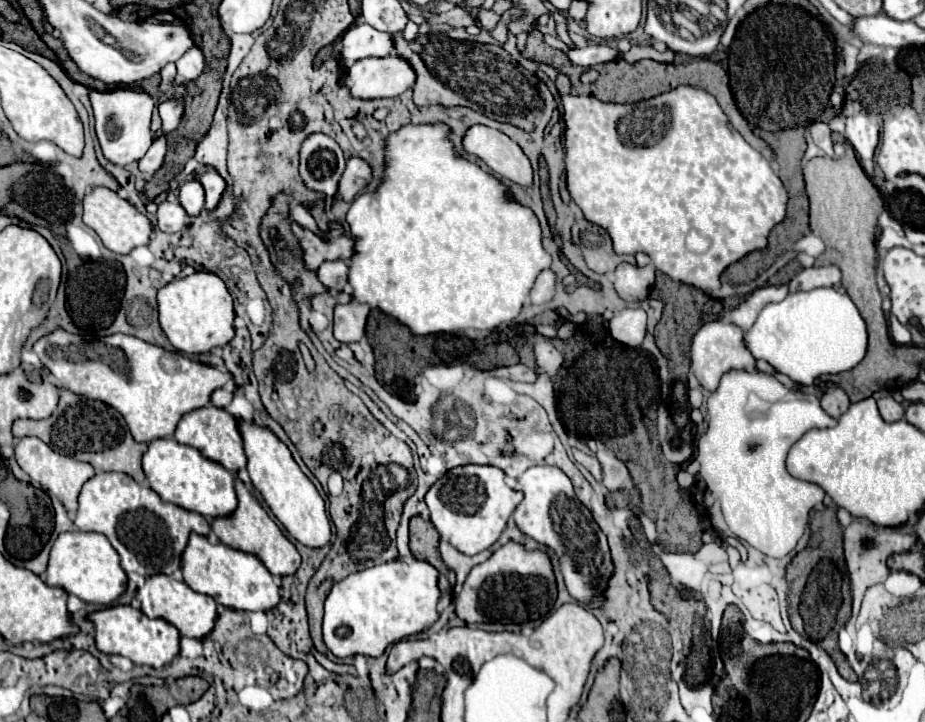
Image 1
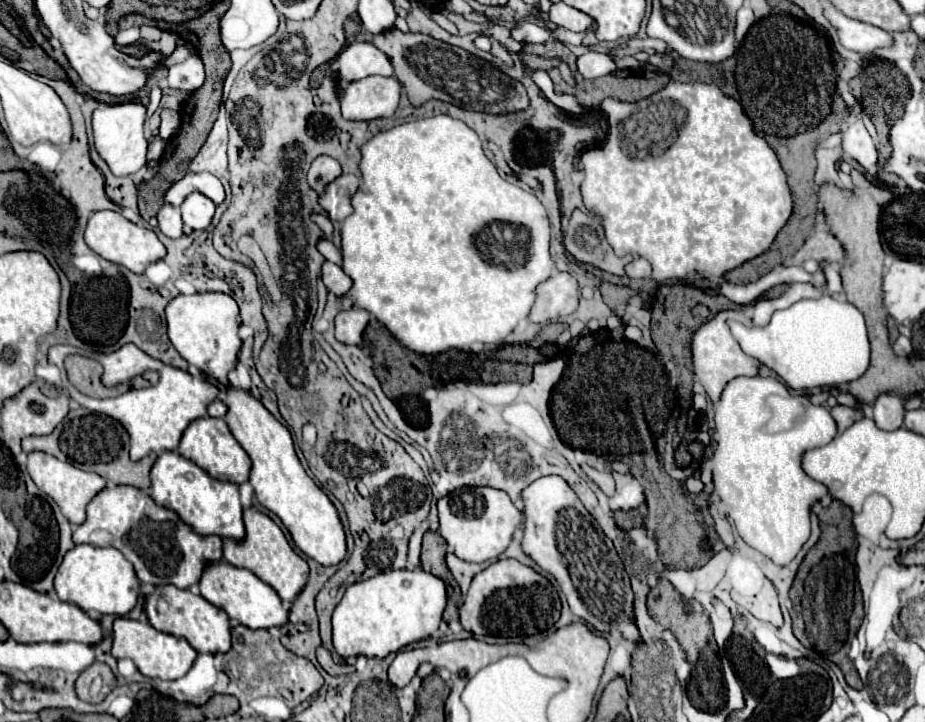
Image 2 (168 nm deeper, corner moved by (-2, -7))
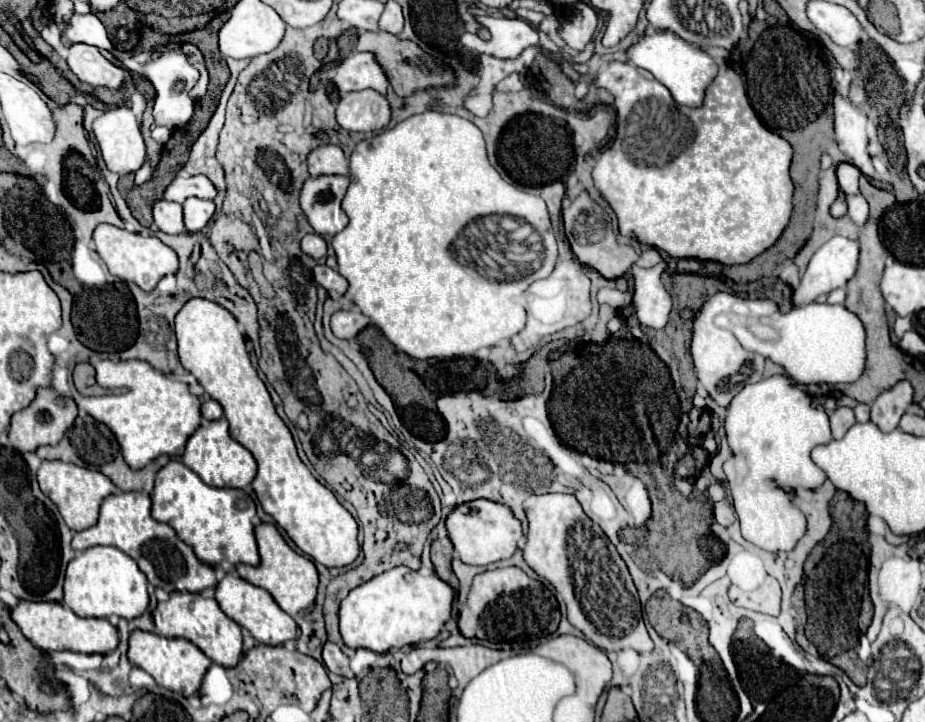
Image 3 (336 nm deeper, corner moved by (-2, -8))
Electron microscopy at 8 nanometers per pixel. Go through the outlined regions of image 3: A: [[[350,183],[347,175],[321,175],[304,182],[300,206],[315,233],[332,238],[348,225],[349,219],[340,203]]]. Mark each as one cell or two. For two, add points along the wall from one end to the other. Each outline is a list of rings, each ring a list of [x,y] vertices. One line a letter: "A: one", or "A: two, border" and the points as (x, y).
A: one

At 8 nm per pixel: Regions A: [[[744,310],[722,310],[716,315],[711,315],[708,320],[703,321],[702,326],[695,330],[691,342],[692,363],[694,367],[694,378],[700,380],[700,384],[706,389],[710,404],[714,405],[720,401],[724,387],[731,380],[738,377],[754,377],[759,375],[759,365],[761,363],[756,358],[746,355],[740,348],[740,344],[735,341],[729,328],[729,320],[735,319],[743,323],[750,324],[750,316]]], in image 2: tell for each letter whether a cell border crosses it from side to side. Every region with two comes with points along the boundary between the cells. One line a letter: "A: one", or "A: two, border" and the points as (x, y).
A: one

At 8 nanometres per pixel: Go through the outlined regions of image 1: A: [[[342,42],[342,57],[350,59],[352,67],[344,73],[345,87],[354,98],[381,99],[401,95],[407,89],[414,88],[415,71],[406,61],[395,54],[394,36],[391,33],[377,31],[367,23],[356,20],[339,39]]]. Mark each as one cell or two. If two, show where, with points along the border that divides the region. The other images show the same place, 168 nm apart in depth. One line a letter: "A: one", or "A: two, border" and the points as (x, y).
A: two, border (393, 53), (384, 57), (364, 57), (352, 62)

